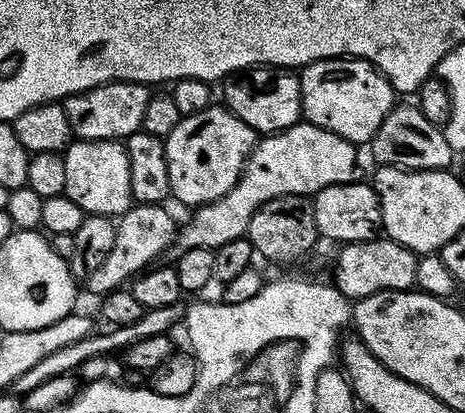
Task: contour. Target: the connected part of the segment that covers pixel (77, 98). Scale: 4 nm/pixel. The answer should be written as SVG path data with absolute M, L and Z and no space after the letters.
M110 81L89 91L74 93L62 102L65 115L69 115L69 127L80 141L123 141L140 132L145 119L145 107L149 103L152 86L132 81Z

